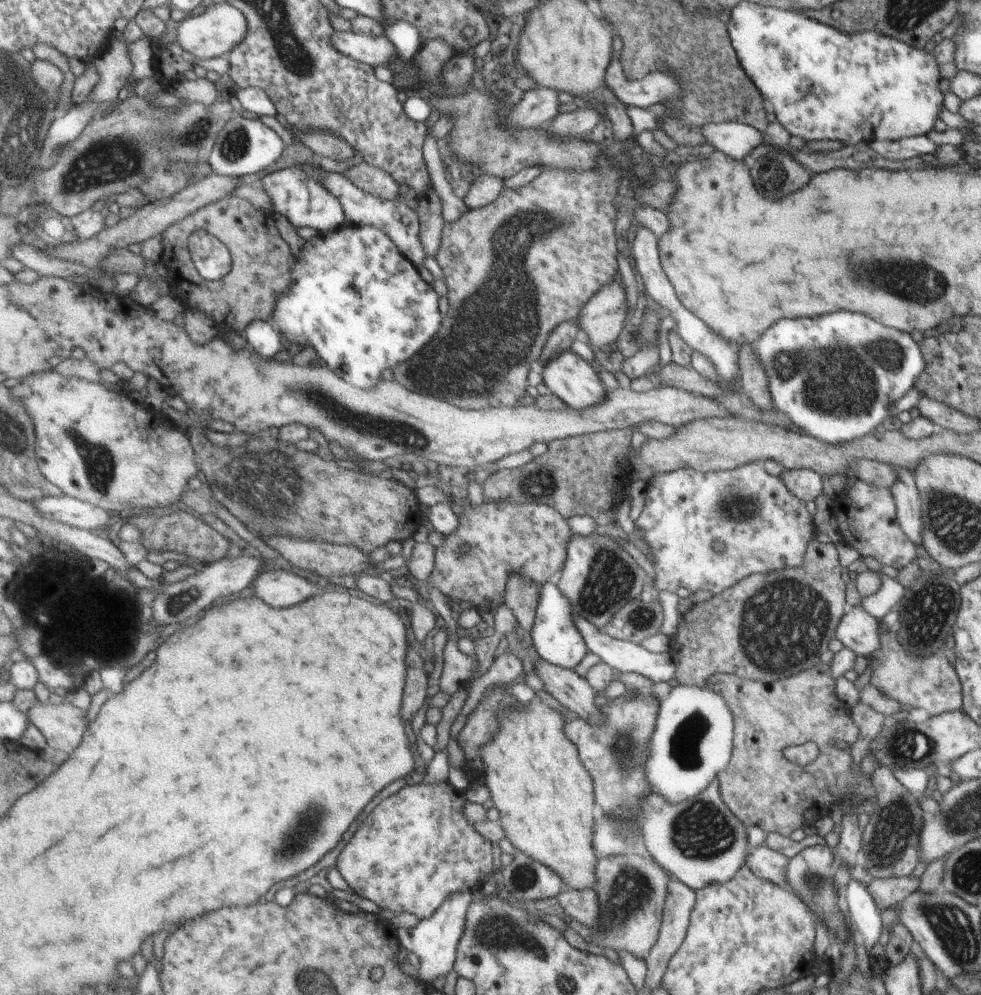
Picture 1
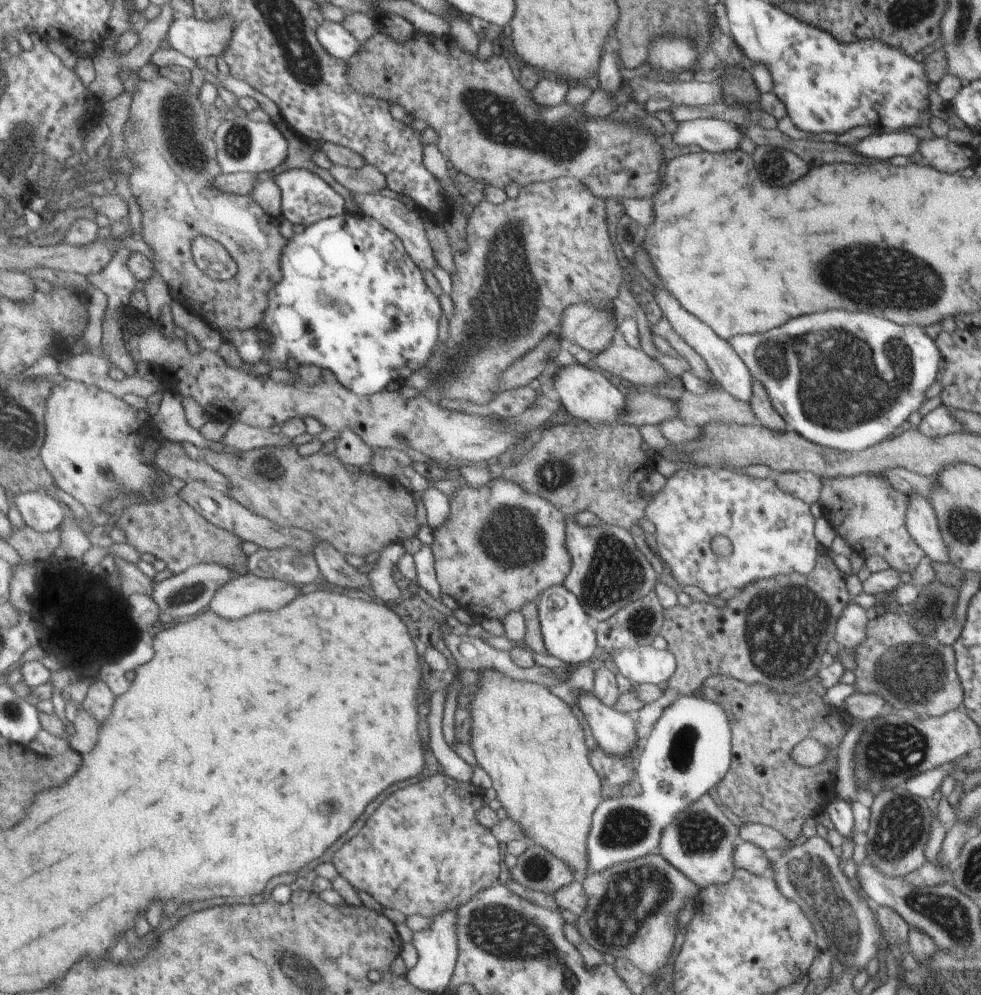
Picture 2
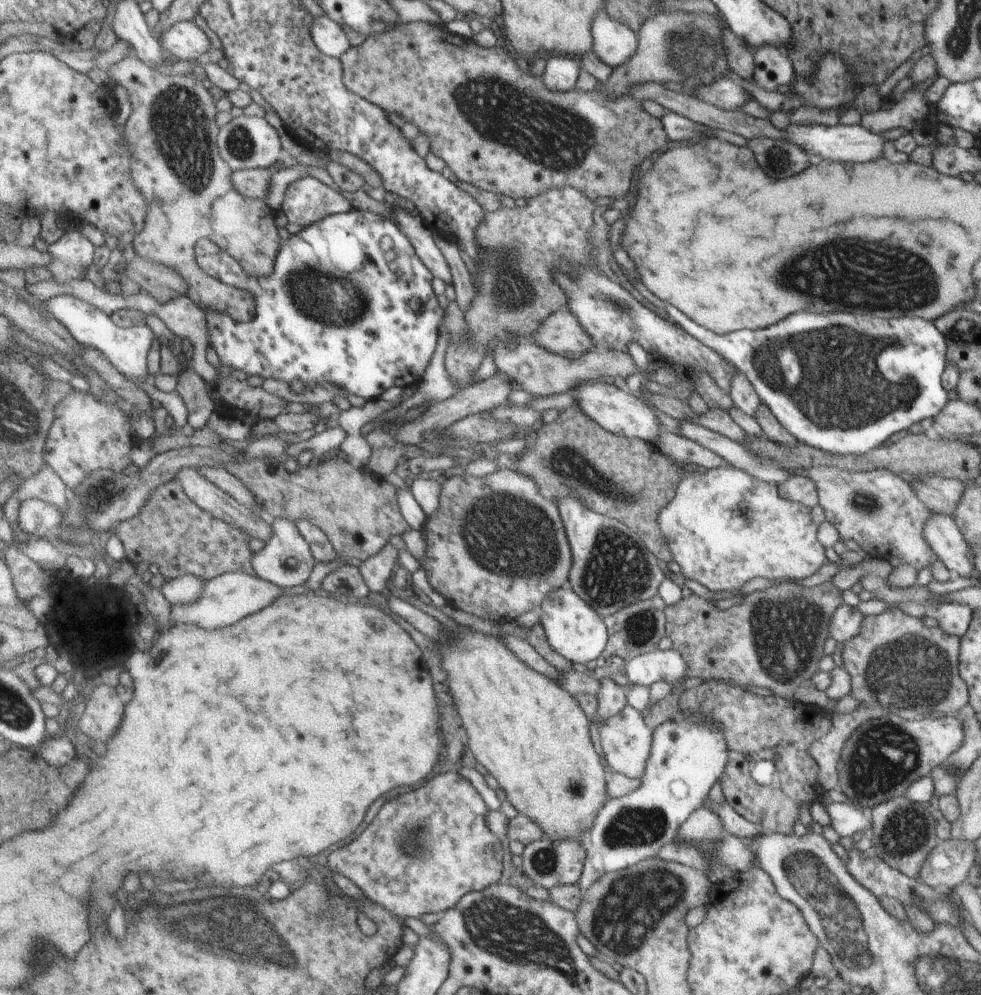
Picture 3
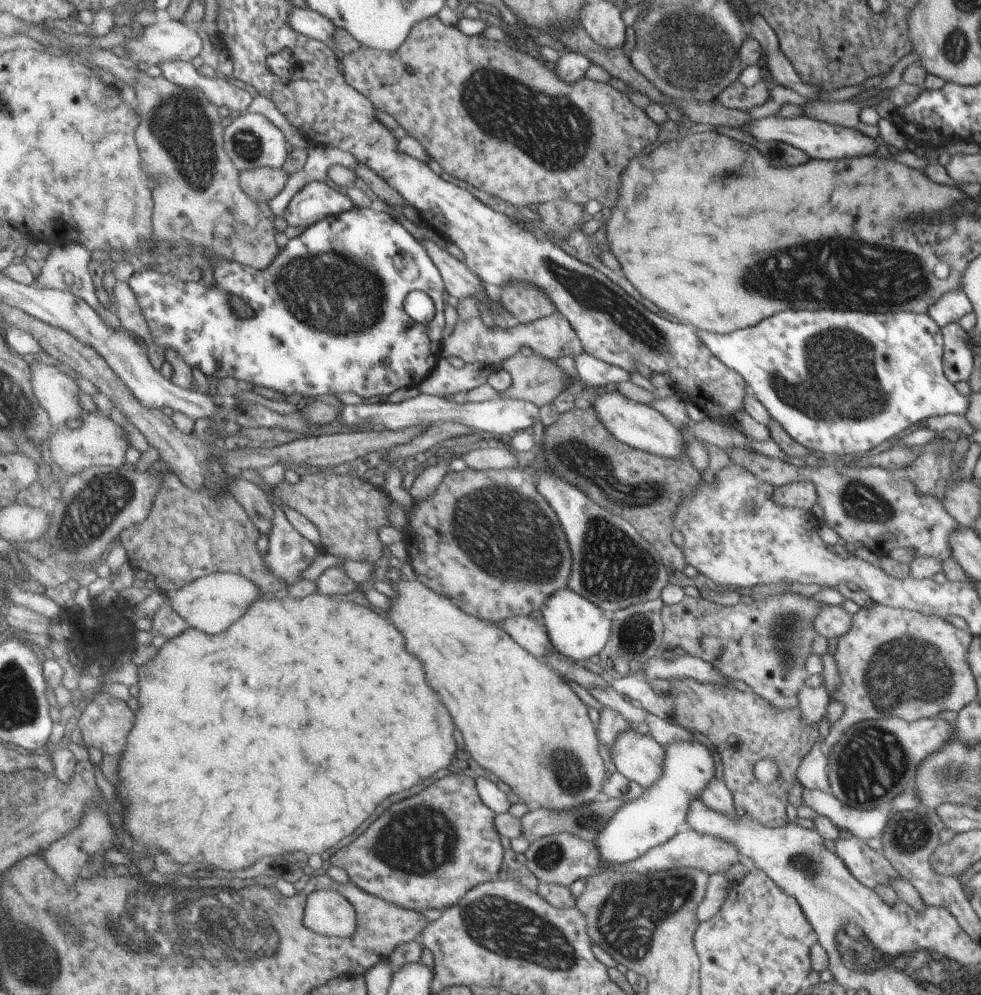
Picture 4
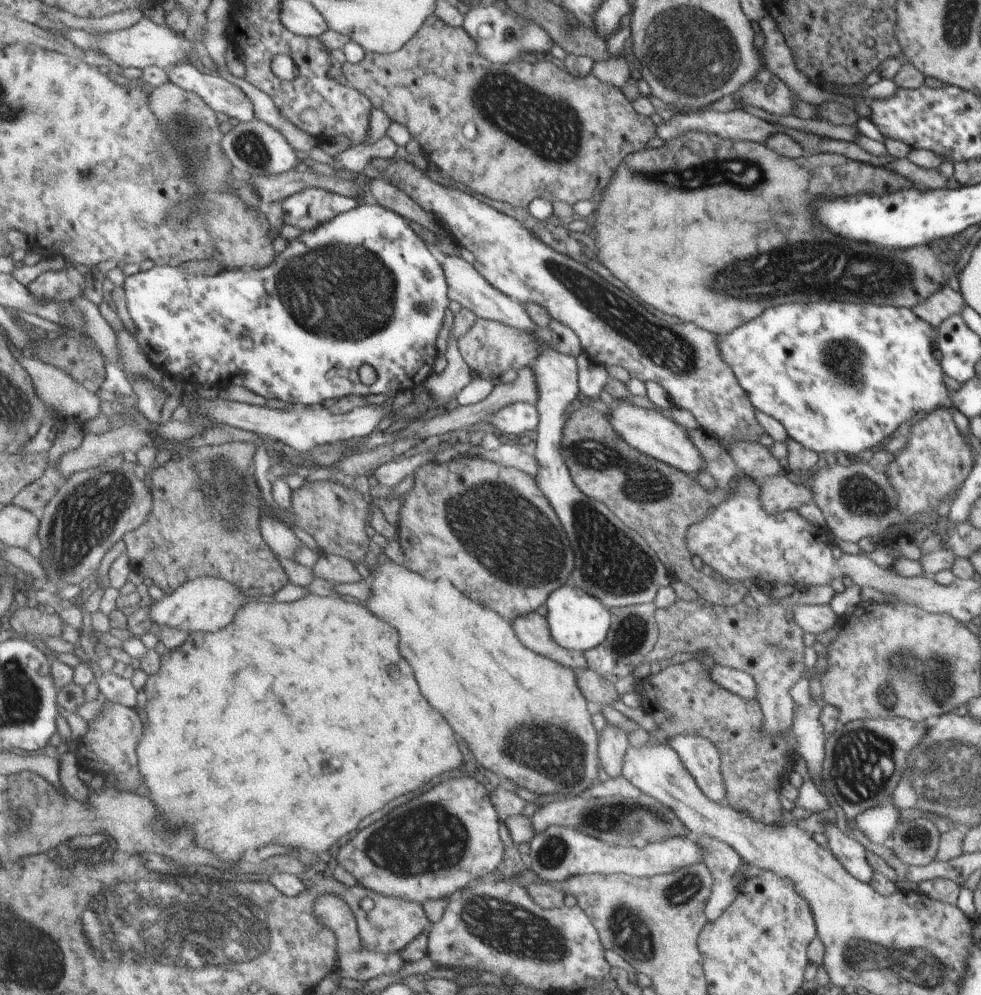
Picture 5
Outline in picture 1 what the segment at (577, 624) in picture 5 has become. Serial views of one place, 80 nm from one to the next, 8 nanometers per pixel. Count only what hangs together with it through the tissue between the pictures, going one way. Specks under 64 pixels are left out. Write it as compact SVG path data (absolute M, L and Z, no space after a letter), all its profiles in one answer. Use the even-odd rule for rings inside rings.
M547 581L540 586L535 612L530 634L524 639L531 639L539 658L545 662L573 671L573 668L581 662L581 659L589 650L586 648L581 633L572 623L570 602L559 592L554 581Z

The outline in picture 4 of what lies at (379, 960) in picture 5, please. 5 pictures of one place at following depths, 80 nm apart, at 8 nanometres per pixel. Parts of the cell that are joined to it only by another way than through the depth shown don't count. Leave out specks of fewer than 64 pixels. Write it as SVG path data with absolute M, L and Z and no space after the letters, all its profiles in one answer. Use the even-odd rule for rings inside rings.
M315 891L308 898L305 924L326 937L350 937L358 928L355 907L337 891Z

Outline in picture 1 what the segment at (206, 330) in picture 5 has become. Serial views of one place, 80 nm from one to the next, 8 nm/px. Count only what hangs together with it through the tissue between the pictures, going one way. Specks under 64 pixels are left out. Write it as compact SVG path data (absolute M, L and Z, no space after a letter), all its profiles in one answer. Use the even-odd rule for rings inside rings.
M346 224L345 227L337 231L319 231L311 240L305 241L305 246L301 250L300 259L296 259L296 264L292 268L292 286L288 287L288 290L284 291L284 294L278 300L275 327L281 332L282 336L285 334L284 337L291 343L309 342L309 344L313 344L322 360L339 376L347 380L349 386L370 389L382 379L381 376L387 368L393 368L392 371L401 374L405 364L412 361L413 356L417 356L417 352L421 352L435 338L439 328L443 327L442 321L445 317L441 316L441 310L439 310L441 308L439 306L439 294L435 292L435 288L429 282L423 280L423 276L419 274L419 270L413 261L382 230Z

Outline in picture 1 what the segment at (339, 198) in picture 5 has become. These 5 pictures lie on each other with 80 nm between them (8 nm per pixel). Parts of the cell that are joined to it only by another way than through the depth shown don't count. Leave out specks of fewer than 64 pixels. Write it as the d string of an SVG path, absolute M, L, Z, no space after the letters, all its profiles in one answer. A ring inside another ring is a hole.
M299 167L271 172L257 184L261 184L270 197L274 207L273 212L284 215L294 228L310 226L317 231L337 231L346 226L346 216L341 201Z

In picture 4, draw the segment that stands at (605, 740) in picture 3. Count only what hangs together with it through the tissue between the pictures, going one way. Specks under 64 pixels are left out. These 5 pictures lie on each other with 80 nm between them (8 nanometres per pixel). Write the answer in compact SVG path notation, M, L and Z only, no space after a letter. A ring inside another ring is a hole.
M625 720L628 727L619 731L608 748L610 768L646 789L661 772L663 749L640 724Z

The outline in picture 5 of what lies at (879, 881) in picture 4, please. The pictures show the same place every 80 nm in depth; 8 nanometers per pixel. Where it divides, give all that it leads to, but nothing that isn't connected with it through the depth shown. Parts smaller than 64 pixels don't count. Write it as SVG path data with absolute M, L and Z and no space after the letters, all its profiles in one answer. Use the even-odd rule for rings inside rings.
M827 826L823 835L827 839L827 849L843 865L843 868L858 881L868 884L875 871L871 868L868 858L865 856L867 850L857 843L857 841L846 837L836 826Z

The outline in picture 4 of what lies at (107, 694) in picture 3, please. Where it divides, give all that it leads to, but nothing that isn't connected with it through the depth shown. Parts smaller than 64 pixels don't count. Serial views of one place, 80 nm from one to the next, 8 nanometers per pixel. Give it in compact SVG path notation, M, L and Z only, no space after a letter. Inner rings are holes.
M99 693L84 705L78 727L86 746L102 753L123 754L126 738L134 723L134 713L123 699L111 693Z

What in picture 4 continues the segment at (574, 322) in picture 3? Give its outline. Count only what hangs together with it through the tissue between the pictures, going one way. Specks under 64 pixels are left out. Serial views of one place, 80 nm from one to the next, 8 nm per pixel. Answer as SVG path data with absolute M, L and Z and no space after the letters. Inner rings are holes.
M555 311L554 315L546 316L543 321L511 324L509 332L497 330L494 326L493 330L487 330L487 326L483 324L481 318L463 320L457 315L451 334L441 341L439 357L449 360L450 357L456 356L465 362L478 361L497 369L500 368L500 364L505 358L512 356L517 351L537 352L550 361L555 361L562 356L576 357L584 352L576 332L569 326L565 317Z

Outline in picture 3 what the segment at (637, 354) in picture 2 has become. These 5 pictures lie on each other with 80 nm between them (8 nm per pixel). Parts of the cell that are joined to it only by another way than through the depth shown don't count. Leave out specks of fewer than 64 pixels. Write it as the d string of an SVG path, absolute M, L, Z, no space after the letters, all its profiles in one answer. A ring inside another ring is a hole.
M529 339L527 344L523 344L523 348L499 347L494 350L493 356L495 356L493 361L497 370L506 372L514 382L517 382L519 388L535 394L535 397L567 392L569 388L574 388L581 381L595 381L602 377L613 379L615 376L625 379L631 374L641 372L635 367L627 351L610 351L607 347L593 348L577 356L576 359L567 359L565 356L535 346Z

